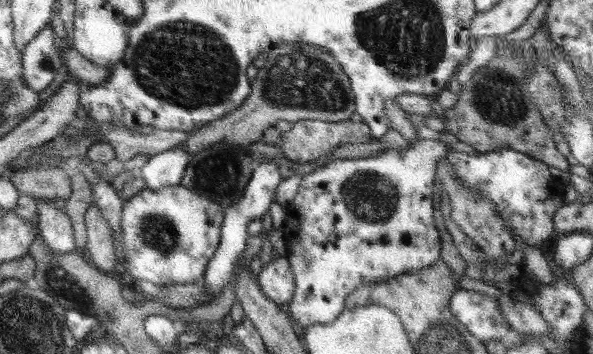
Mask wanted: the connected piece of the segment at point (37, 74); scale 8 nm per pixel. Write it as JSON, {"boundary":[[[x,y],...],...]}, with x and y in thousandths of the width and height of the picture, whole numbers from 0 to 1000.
{"boundary":[[[83,65],[57,113],[40,130],[37,220],[67,263],[94,223],[94,195],[105,189],[101,141],[91,124],[94,93]]]}

